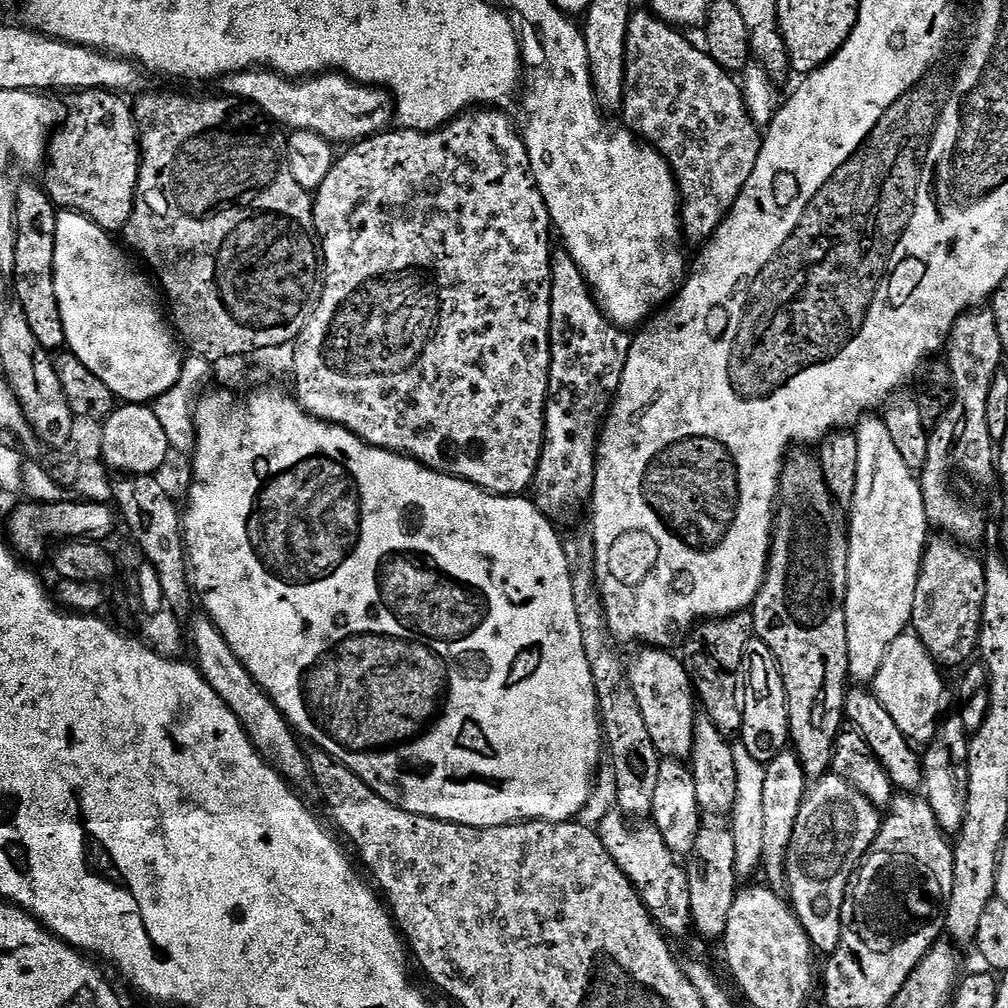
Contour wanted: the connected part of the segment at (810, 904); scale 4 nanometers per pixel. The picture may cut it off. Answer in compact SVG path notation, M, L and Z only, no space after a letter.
M828 774L819 781L816 789L804 797L794 826L792 844L788 850L788 889L790 900L800 924L808 934L817 953L825 952L825 957L835 956L846 936L845 921L840 921L840 911L845 911L846 897L850 892L850 881L857 875L865 856L872 850L872 844L880 832L881 813L869 800L842 777Z

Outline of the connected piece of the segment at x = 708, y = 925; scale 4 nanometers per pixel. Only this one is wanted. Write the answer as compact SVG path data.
M708 822L697 836L695 859L700 859L688 875L691 916L695 933L706 938L721 939L728 928L730 910L738 895L738 877L734 862L734 838L731 827L724 822Z

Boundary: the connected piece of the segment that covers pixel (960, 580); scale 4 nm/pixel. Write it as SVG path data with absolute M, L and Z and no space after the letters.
M951 538L933 539L924 549L920 575L917 578L917 590L914 593L914 606L911 627L915 635L926 646L937 665L945 669L956 668L959 664L967 665L971 656L975 657L980 643L980 627L982 626L982 610L986 602L986 574L984 565L971 556L965 545Z

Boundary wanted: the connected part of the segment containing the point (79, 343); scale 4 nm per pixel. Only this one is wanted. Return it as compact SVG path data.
M64 210L56 217L54 290L62 310L64 343L90 374L106 382L117 401L147 405L178 382L181 345L165 313L160 313L151 286L128 261L129 253L112 240L81 212Z

